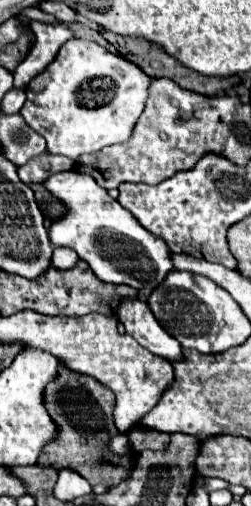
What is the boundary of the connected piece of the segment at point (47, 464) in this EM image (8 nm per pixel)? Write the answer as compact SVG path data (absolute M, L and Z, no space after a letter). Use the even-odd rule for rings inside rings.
M62 364L58 366L58 378L52 384L48 384L48 388L44 392L44 400L46 400L48 414L52 416L52 420L60 428L60 434L54 442L44 446L44 452L38 458L38 466L40 468L54 468L54 470L64 470L64 468L74 470L82 478L86 478L92 486L102 484L106 488L112 488L112 486L124 482L136 466L134 460L136 460L138 450L144 450L144 448L162 450L170 442L170 436L164 434L164 432L156 432L156 430L146 432L144 428L132 428L124 434L128 438L128 442L132 442L130 452L122 454L122 456L116 456L110 450L110 438L120 434L114 428L114 418L112 418L112 412L114 412L112 390L108 390L106 386L96 382L94 378L70 372ZM134 440L138 442L138 448L134 448ZM116 462L126 462L126 464L116 464Z

